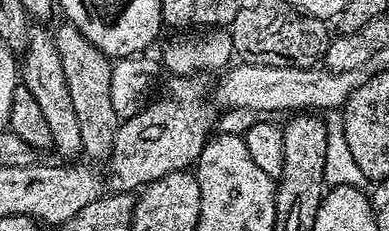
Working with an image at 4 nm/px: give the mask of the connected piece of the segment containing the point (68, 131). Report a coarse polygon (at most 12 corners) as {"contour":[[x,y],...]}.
{"contour":[[37,24],[19,78],[51,127],[58,159],[82,153],[54,37]]}

